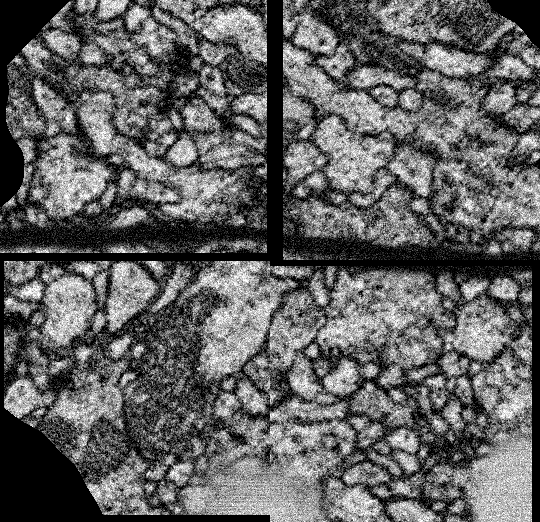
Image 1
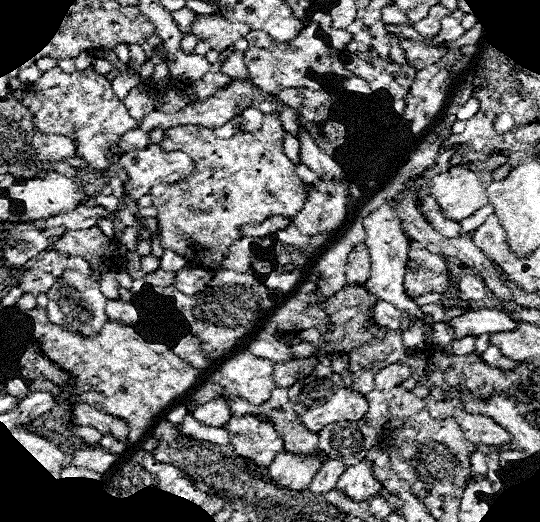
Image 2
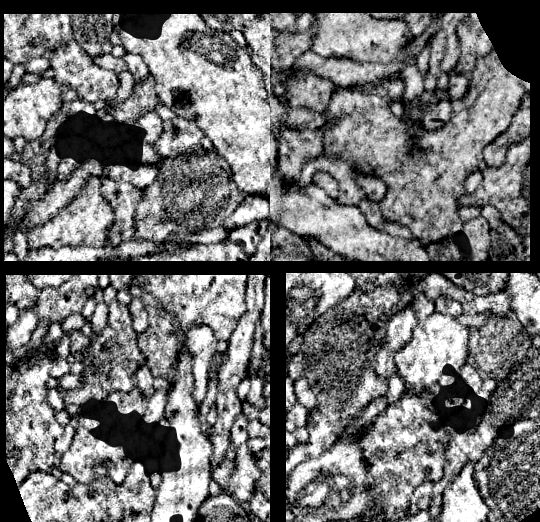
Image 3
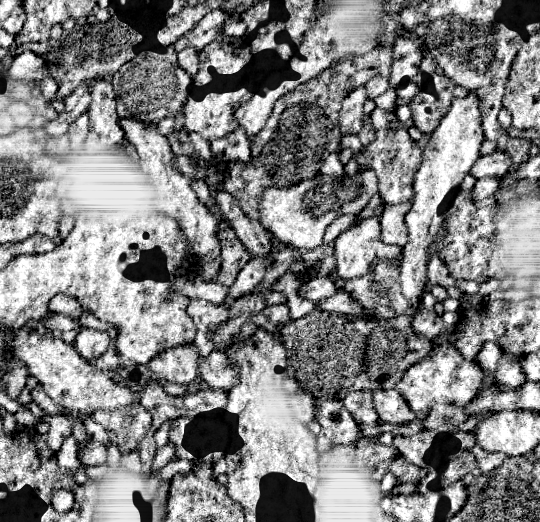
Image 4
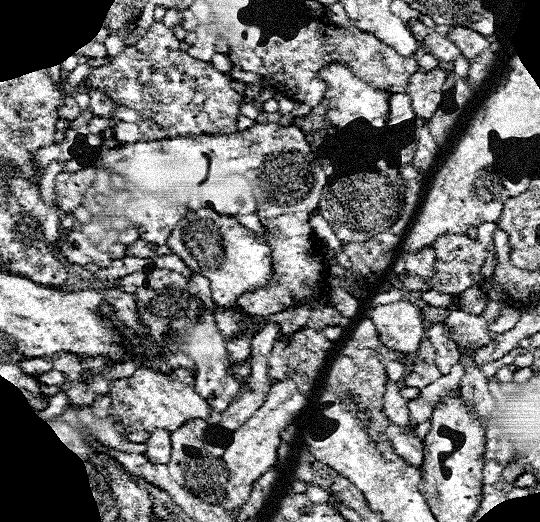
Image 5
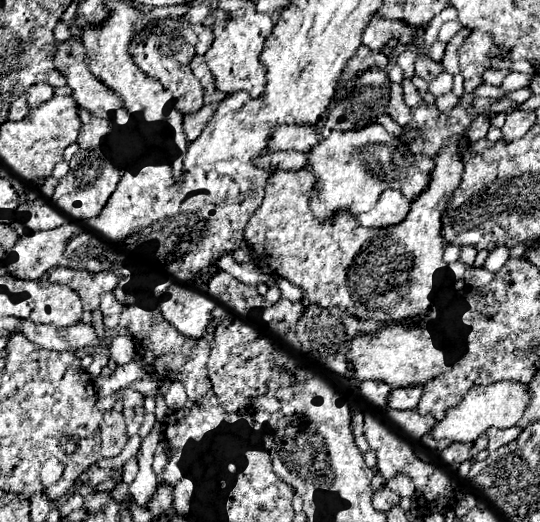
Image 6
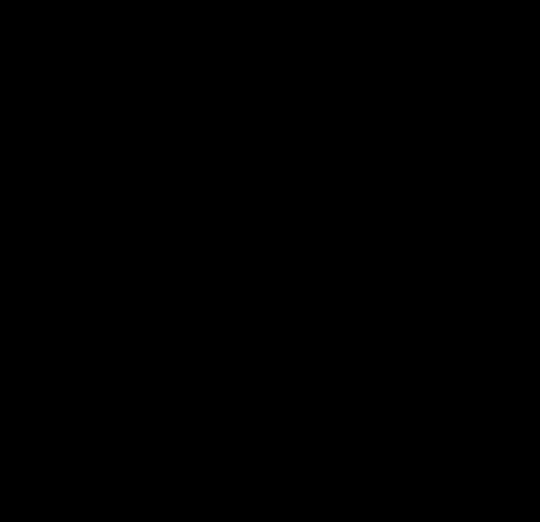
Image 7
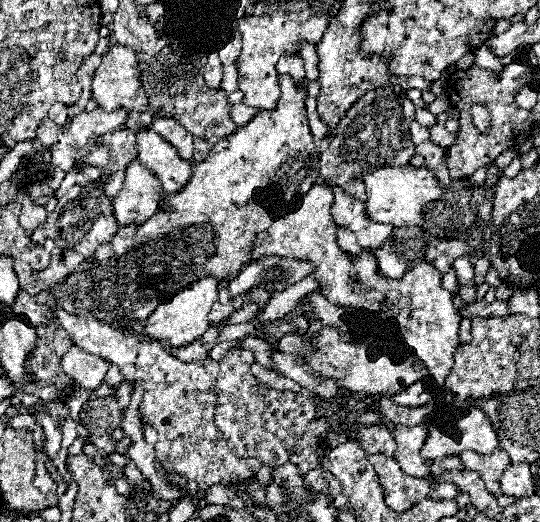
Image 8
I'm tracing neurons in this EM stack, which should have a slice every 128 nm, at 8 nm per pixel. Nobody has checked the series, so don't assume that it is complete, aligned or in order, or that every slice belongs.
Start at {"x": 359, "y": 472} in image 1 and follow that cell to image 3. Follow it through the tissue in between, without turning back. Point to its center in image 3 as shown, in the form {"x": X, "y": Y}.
{"x": 53, "y": 304}

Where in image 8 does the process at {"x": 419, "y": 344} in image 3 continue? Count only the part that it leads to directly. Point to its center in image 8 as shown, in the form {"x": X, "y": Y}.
{"x": 266, "y": 38}

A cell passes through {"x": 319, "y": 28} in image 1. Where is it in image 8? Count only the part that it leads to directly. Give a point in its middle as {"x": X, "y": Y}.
{"x": 140, "y": 199}

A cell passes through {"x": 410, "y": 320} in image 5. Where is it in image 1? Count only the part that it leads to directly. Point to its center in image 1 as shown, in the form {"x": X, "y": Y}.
{"x": 131, "y": 289}

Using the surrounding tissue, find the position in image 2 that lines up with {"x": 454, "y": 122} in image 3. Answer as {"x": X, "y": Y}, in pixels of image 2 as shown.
{"x": 460, "y": 350}

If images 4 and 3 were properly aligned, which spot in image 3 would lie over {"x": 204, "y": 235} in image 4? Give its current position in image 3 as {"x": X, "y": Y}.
{"x": 347, "y": 239}

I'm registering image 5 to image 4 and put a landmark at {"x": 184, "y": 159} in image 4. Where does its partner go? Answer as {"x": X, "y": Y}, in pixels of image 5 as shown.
{"x": 249, "y": 413}

